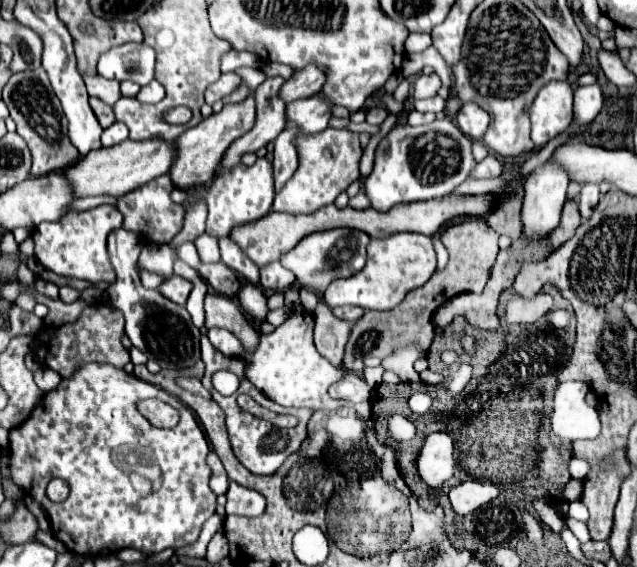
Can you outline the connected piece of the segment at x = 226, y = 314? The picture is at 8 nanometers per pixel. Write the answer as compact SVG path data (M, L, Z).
M206 294L206 328L226 328L230 330L244 346L244 350L254 350L258 346L260 334L244 318L240 306L222 294Z

